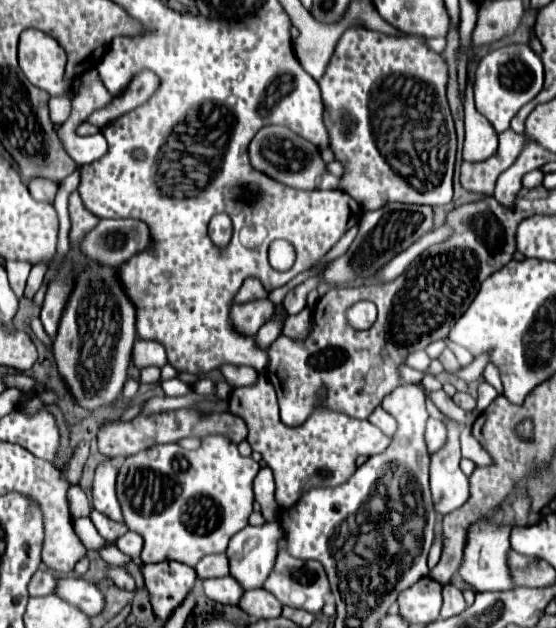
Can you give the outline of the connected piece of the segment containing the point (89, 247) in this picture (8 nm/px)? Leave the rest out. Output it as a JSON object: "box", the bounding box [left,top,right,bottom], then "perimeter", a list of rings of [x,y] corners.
{"box":[83,220,151,264],"perimeter":[[[101,220],[83,240],[83,252],[105,264],[125,264],[151,246],[149,226],[141,220]]]}

